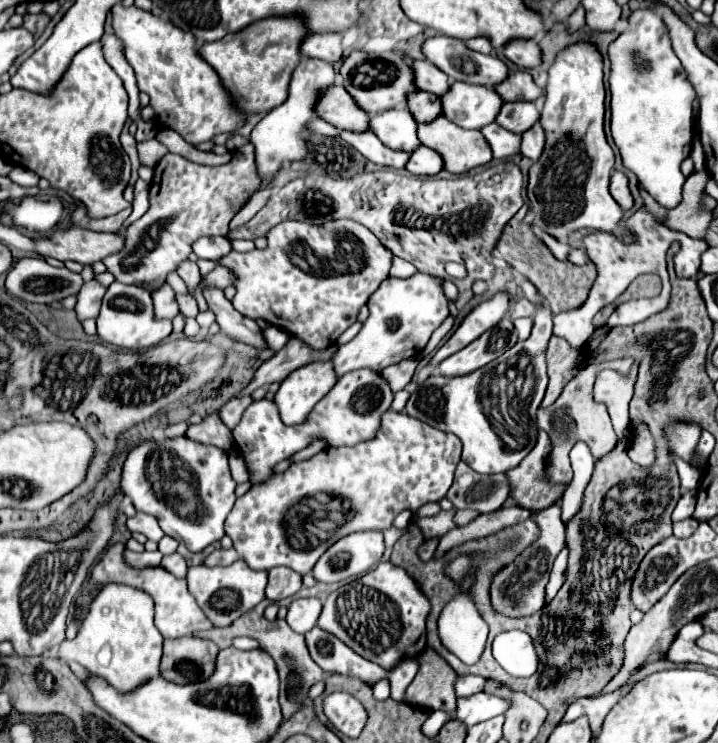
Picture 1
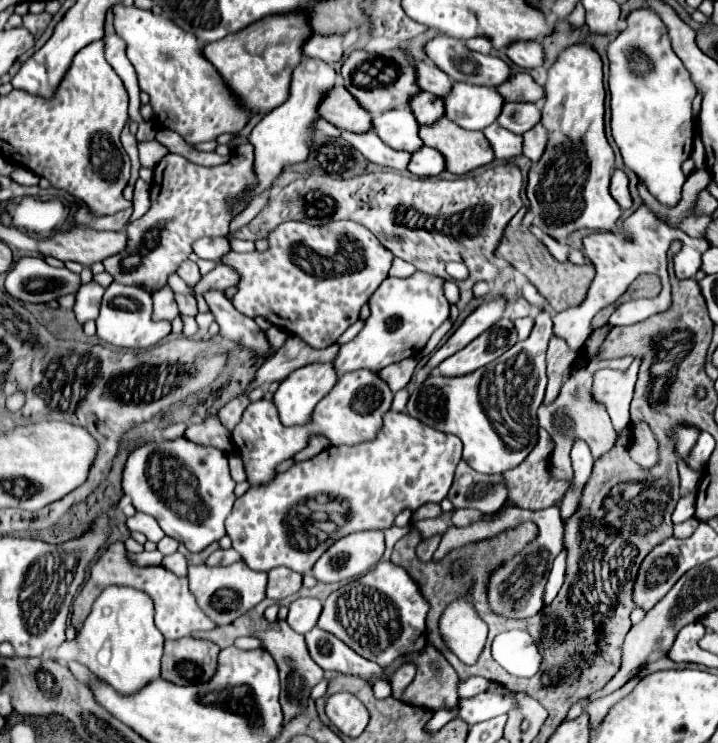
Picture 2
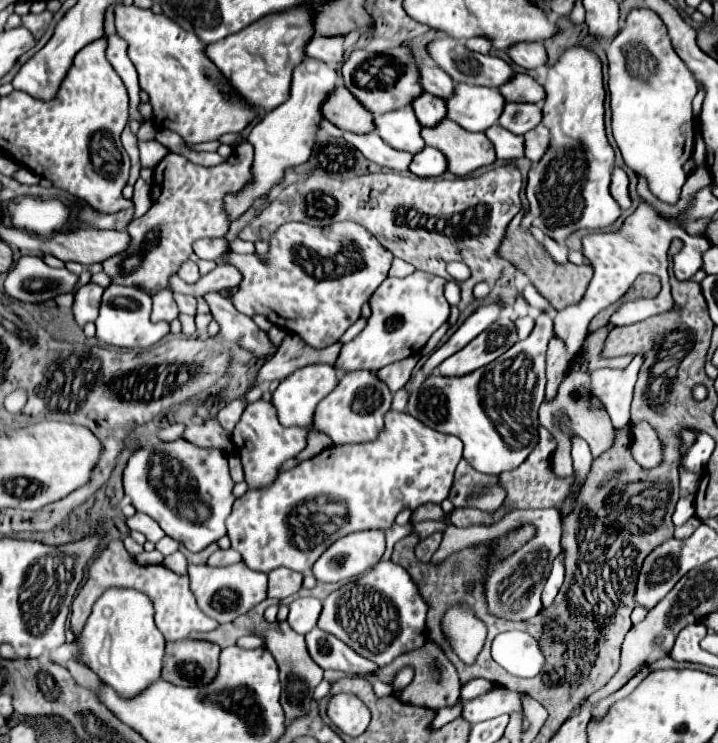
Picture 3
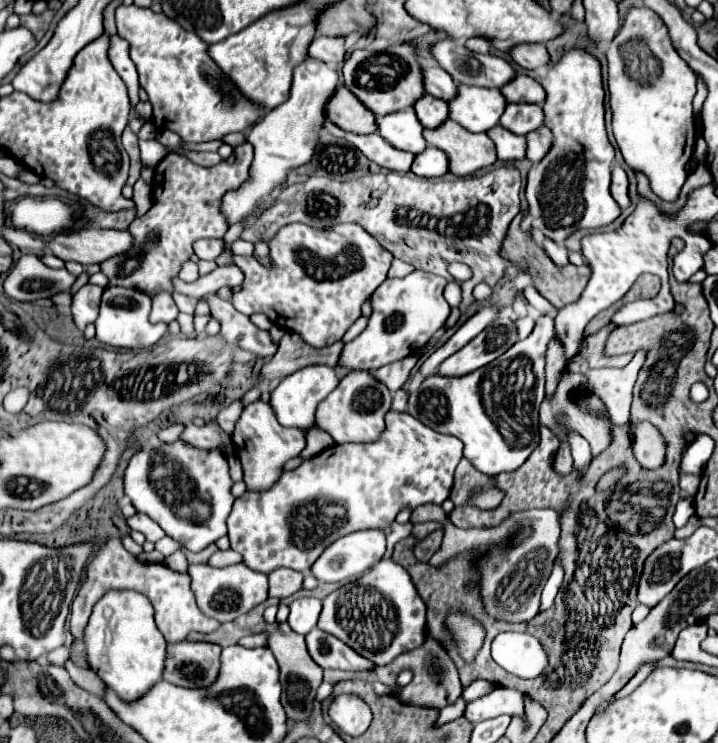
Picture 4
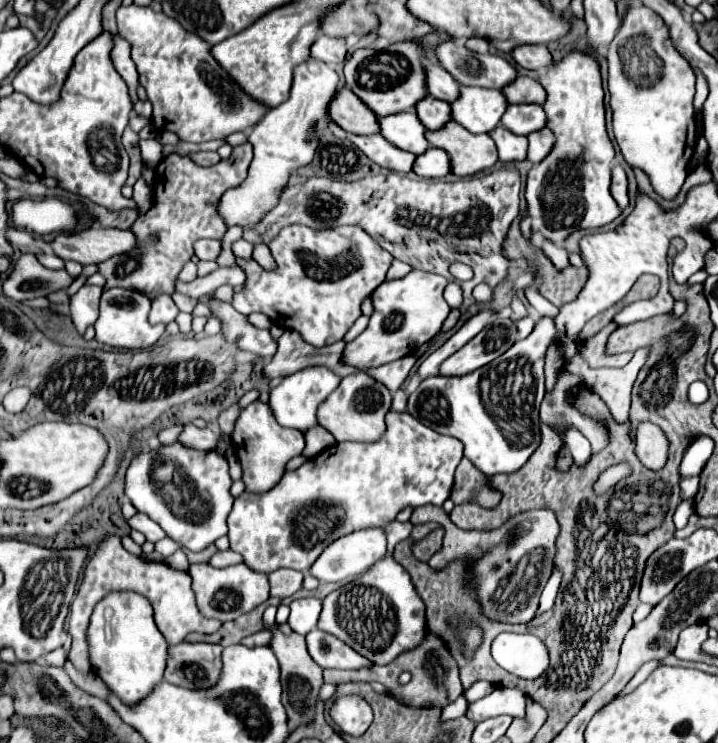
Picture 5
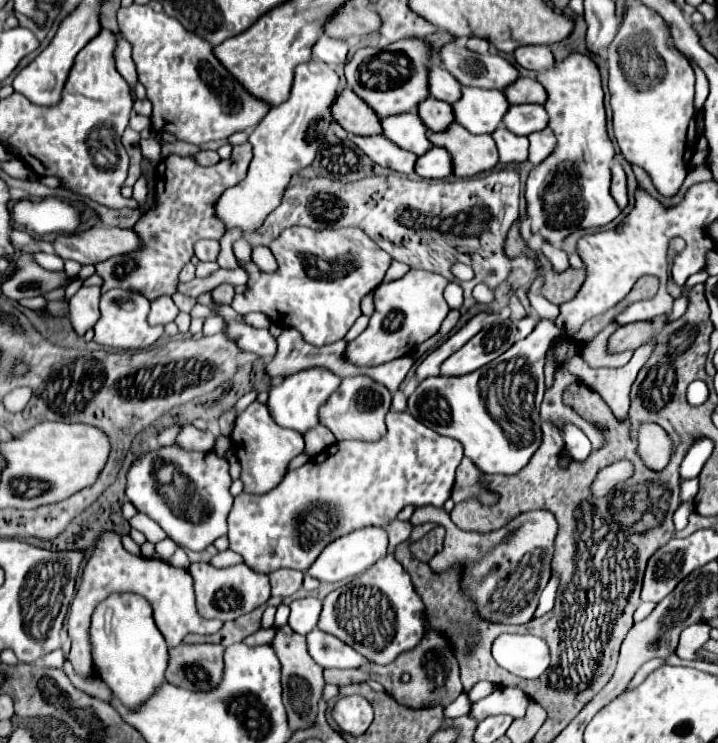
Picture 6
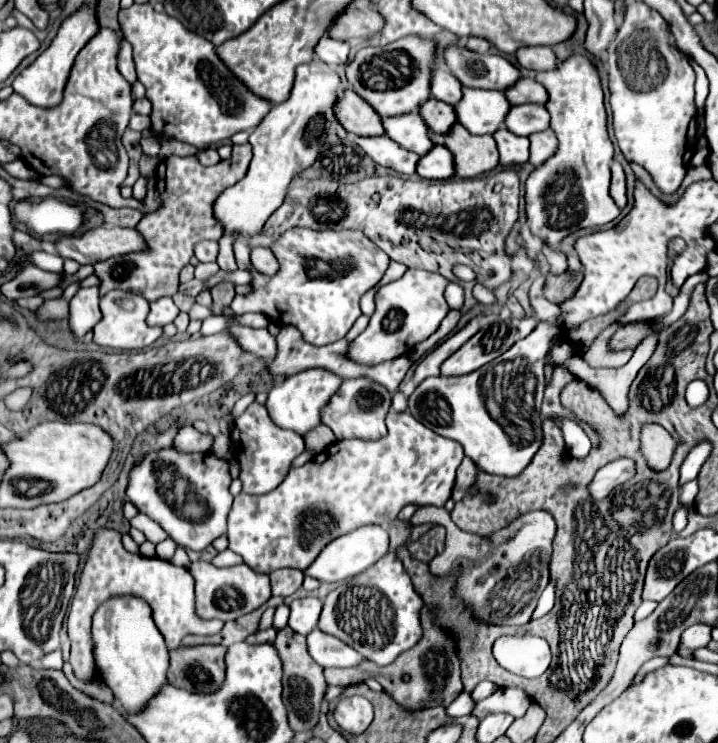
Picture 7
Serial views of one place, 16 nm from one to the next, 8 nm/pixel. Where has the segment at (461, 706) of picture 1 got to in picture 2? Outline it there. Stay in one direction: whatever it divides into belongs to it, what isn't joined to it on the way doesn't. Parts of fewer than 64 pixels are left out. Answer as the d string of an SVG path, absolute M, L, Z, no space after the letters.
M484 692L470 700L460 698L460 718L470 726L506 714L512 708L516 708L516 692L506 692L506 694Z

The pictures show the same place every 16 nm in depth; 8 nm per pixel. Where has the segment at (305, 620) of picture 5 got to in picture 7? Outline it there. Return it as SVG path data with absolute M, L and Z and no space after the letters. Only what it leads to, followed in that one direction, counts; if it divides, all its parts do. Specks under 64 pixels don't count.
M314 596L294 600L290 604L290 622L288 626L298 634L310 634L318 626L318 616L322 610L322 602Z

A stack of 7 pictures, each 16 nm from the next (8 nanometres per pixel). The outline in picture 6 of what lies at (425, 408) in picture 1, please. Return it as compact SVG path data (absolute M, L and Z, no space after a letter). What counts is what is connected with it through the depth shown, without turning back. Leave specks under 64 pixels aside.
M540 320L530 336L518 340L510 350L480 370L458 378L426 378L408 398L410 414L434 432L458 440L464 446L464 456L468 456L478 470L514 476L528 464L536 448L540 448L544 360L558 336L560 332L556 332L550 320Z

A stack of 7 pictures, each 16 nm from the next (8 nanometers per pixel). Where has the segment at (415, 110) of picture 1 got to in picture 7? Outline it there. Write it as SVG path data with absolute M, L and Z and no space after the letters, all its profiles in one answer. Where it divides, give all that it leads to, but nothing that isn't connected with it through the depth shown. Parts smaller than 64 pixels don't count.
M440 100L424 102L420 112L424 114L428 128L432 128L432 132L436 132L436 134L448 134L452 130L452 126L458 122L454 106L442 104Z

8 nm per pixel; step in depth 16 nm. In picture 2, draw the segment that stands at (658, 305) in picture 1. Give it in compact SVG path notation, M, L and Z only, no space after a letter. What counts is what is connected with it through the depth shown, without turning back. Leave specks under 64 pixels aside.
M662 284L662 292L654 300L632 300L620 306L612 316L610 316L610 326L628 326L642 322L654 314L666 312L670 308L670 292L666 290L666 284Z

